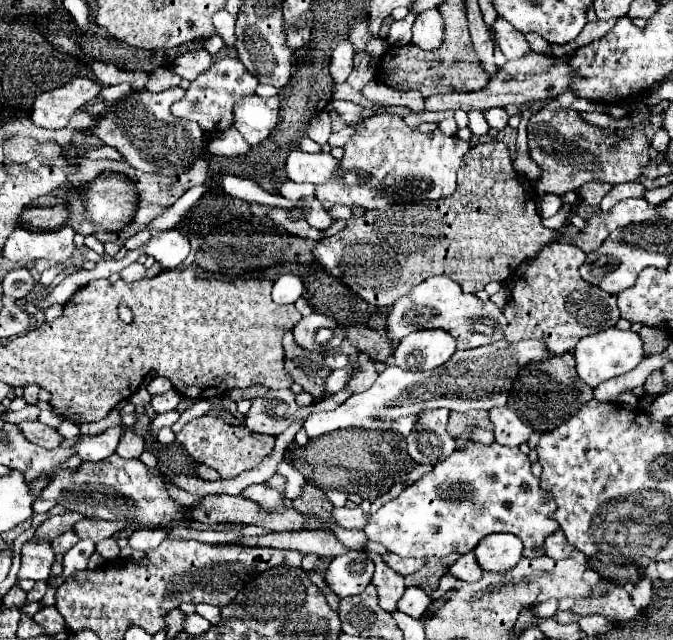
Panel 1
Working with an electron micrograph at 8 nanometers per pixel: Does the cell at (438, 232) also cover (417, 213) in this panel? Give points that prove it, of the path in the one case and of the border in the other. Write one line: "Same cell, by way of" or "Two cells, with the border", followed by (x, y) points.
Same cell, by way of (429, 220)

